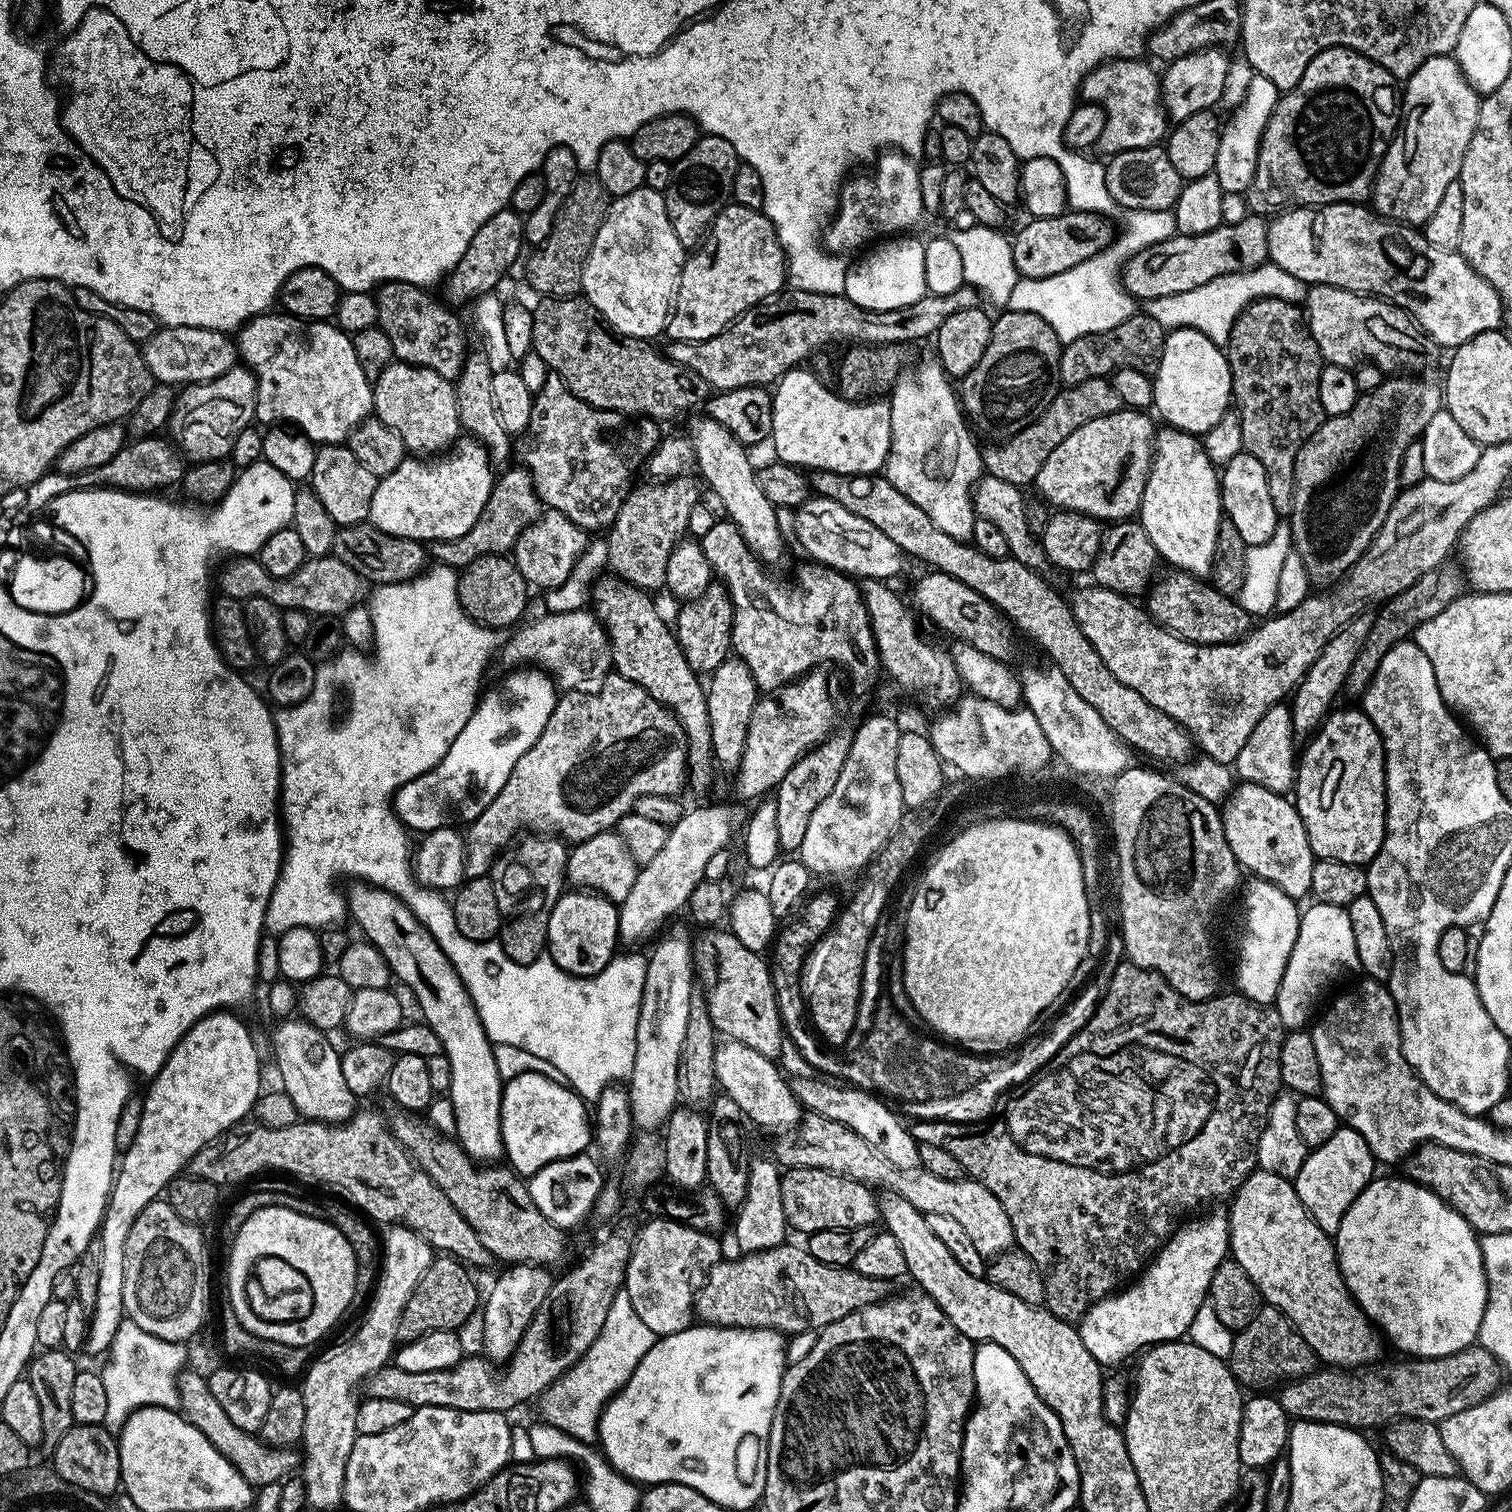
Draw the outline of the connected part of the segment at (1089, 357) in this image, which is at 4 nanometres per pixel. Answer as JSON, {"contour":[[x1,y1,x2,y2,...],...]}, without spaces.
{"contour":[[1137,314,1126,318,1126,322,1118,322,1118,326,1114,326,1114,330,1106,330,1105,332,1099,332,1099,334,1086,334,1082,338,1074,338,1074,342,1065,344,1060,349,1059,383,1064,386,1071,386,1081,384,1087,380,1108,378,1119,368,1133,368,1139,372,1155,374,1162,362,1165,335,1166,329,1158,322,1154,322,1154,318,1150,318,1147,314]]}

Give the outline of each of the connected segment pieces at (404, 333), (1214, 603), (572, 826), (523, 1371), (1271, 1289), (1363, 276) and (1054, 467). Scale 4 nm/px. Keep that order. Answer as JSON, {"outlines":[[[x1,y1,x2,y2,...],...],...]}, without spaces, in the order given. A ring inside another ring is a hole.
{"outlines":[[[397,280,379,285,374,292,378,306,376,323,390,338,392,354,397,361,429,368,434,370,434,374,455,381,464,369,464,362,470,351,468,340,464,337,464,324,452,313,455,311,451,307,443,303,440,305,428,292,431,291,419,284]],[[1186,572,1169,573,1151,585,1146,603,1148,615,1166,631,1195,644,1231,644,1243,640,1252,631,1254,618,1240,605,1239,599,1222,594,1210,582]],[[609,674,599,681,595,690,565,691,557,699,538,742,518,758,518,766,514,766,510,778,506,778,506,786,502,786,494,802,467,825,464,875,470,880,488,876,496,857,525,830,532,834,559,834,565,841,579,842,615,829,621,818,633,811,638,798,642,795,675,797,679,788,685,787,687,775,687,740,683,725,673,709,659,704,642,686]],[[612,1232,581,1264,573,1263,565,1276,557,1275,552,1289,537,1310,511,1360,499,1368,483,1355,465,1355,454,1366,442,1370,402,1370,394,1362,382,1365,364,1381,367,1398,406,1402,412,1409,442,1406,463,1412,511,1413,511,1408,540,1398,553,1382,590,1350,602,1330,615,1295,624,1287,633,1237],[572,1268,572,1269,571,1269],[501,1370,501,1372,499,1372]],[[1263,1170,1252,1172,1244,1181,1241,1182,1239,1188,1236,1189,1231,1197,1232,1209,1227,1209,1228,1217,1228,1247,1230,1249,1231,1259,1237,1260,1242,1266,1242,1270,1246,1270,1246,1274,1250,1274,1250,1278,1254,1282,1257,1293,1261,1297,1264,1296,1269,1305,1274,1308,1279,1308,1281,1312,1285,1312,1290,1318,1292,1325,1298,1330,1298,1334,1302,1334,1302,1338,1306,1338,1306,1342,1310,1346,1310,1350,1314,1350,1317,1361,1326,1363,1336,1370,1355,1370,1365,1366,1372,1366,1381,1359,1380,1356,1380,1340,1382,1344,1382,1336,1375,1324,1368,1319,1368,1315,1356,1305,1356,1300,1348,1293,1346,1282,1340,1273,1340,1263,1336,1261,1336,1245,1333,1237,1329,1233,1324,1232,1318,1226,1318,1222,1314,1222,1314,1218,1302,1206,1302,1202,1296,1193,1296,1186,1293,1181,1282,1178,1278,1174,1270,1174]],[[1363,203,1292,206,1271,217,1268,225,1268,260,1286,274,1294,274,1305,286,1329,284,1389,300,1419,324,1432,343,1455,350,1483,332,1497,331,1504,323,1504,307,1490,282,1474,271,1459,251,1430,246,1423,231,1389,220]],[[1121,407,1114,414,1094,418,1078,430,1074,430,1042,462,1034,487,1040,491,1039,499,1056,510,1081,512,1101,522,1123,522,1133,519,1139,513,1142,494,1146,490,1148,471,1152,469,1152,449,1154,447,1153,417,1144,410]]]}

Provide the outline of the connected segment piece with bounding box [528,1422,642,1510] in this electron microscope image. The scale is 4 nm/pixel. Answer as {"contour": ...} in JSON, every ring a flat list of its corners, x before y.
{"contour":[[537,1422,528,1428,528,1444,532,1447,533,1457,542,1460,566,1460,573,1462,582,1473,582,1492,586,1495,587,1503,591,1504,593,1509,600,1510,604,1500,608,1504,628,1504,632,1510,639,1509,641,1489,625,1476,614,1471,604,1459,603,1455,593,1445,584,1444,578,1438,571,1437,564,1433,558,1426]]}

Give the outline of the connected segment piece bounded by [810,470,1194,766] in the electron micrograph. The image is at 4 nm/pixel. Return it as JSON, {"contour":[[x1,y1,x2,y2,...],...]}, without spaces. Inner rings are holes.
{"contour":[[830,470,813,471,810,476,810,488,815,495,830,498,830,502,838,502,850,514,858,514,858,518,866,518,870,526,878,526,894,546,898,546,905,557,921,560,928,564,929,569,945,572,958,582,978,590,982,598,986,598,997,612,1003,614,1017,629,1021,628,1046,655,1051,663,1062,674,1066,674,1066,682,1078,690,1081,698,1086,698,1098,714,1102,714,1102,722,1118,734,1118,738,1128,745,1129,749,1145,752,1158,760,1169,760,1173,766,1179,766,1191,761,1194,756,1194,741,1187,728,1184,728,1170,714,1158,710,1158,706,1150,706,1138,690,1130,690,1098,658,1098,650,1082,634,1082,626,1072,613,1071,603,1063,600,1046,581,1040,577,1037,569,1029,568,1027,564,1013,560,1011,555,1002,558,990,558,982,554,971,543,956,540,946,530,938,530,922,510,922,506,914,506,898,486,889,482,883,474,869,474,867,476,851,476,838,474]]}

